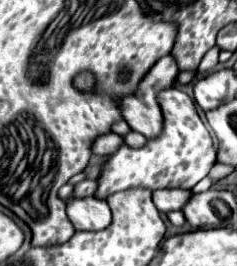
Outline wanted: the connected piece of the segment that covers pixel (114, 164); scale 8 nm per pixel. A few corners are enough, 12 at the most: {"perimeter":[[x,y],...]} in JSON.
{"perimeter":[[158,94],[164,132],[122,146],[98,198],[164,186],[190,190],[216,162],[190,96]]}

